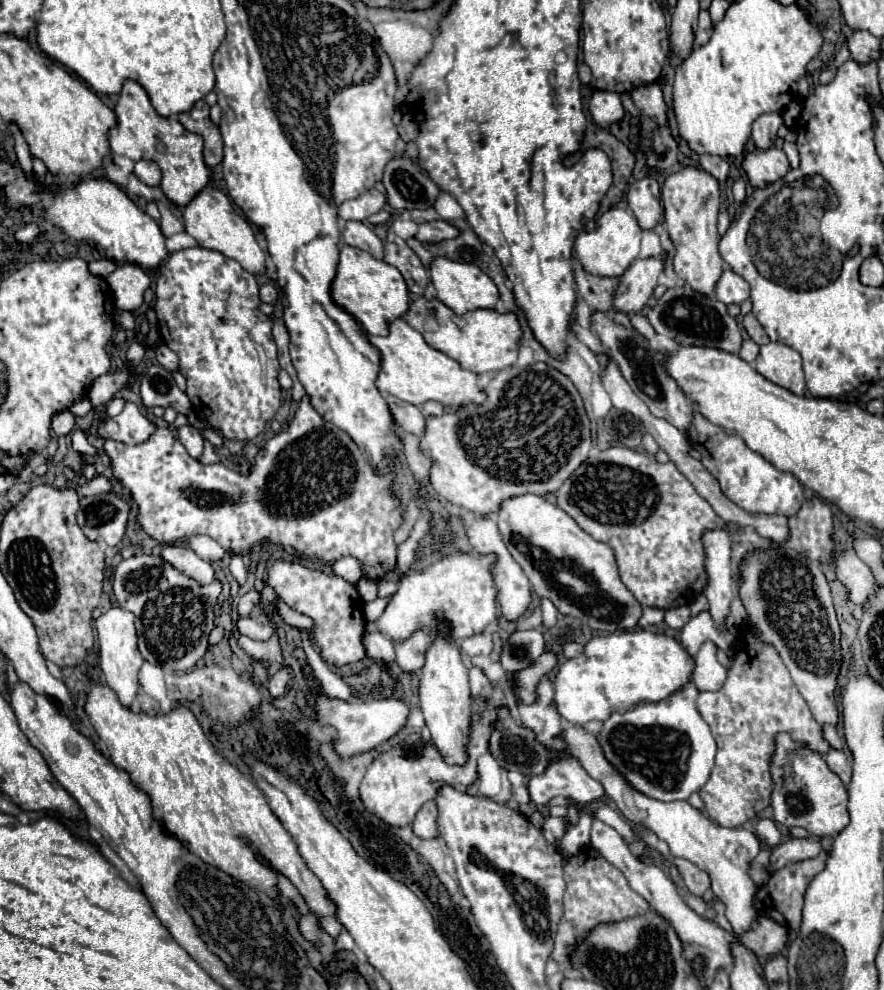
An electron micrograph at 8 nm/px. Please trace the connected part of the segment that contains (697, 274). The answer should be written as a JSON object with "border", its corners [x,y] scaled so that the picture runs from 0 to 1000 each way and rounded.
{"border":[[[774,170],[767,176],[758,176],[749,188],[749,206],[751,206],[751,222],[756,236],[765,248],[762,259],[762,275],[778,285],[787,295],[796,299],[808,297],[808,287],[812,279],[817,279],[819,263],[812,255],[812,212],[814,212],[814,190],[812,182],[796,174],[794,170]]]}

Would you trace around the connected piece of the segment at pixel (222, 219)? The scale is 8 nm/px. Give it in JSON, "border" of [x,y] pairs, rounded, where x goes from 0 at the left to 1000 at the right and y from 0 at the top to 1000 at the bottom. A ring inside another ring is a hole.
{"border":[[[233,188],[229,190],[210,208],[206,214],[208,220],[208,230],[210,234],[229,248],[229,251],[238,251],[238,253],[247,253],[253,259],[267,263],[274,267],[274,271],[283,277],[299,277],[301,269],[299,269],[299,255],[294,253],[287,234],[283,230],[283,226],[262,210],[260,200],[249,194],[247,190]]]}

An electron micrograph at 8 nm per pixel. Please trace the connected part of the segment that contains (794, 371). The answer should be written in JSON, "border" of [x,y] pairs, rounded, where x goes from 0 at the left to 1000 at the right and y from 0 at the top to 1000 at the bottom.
{"border":[[[871,345],[860,349],[860,358],[855,362],[855,374],[869,382],[871,386],[907,400],[912,394],[910,376],[907,376],[907,360],[889,347]]]}

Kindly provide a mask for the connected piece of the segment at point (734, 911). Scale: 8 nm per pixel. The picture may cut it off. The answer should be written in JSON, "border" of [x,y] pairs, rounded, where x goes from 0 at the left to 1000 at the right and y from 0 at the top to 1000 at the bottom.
{"border":[[[643,733],[633,739],[633,743],[638,745],[645,764],[654,766],[658,776],[683,794],[686,802],[697,810],[699,818],[717,834],[738,838],[747,848],[751,848],[758,855],[758,863],[762,867],[781,869],[803,885],[808,905],[821,913],[821,927],[828,933],[828,939],[830,941],[848,939],[857,921],[853,917],[855,893],[846,885],[846,877],[848,871],[860,861],[860,848],[844,836],[817,836],[803,830],[803,826],[799,826],[792,818],[783,816],[778,810],[747,810],[747,808],[735,808],[735,804],[726,804],[726,800],[713,796],[713,792],[708,792],[708,786],[686,768],[686,764],[681,764],[681,754],[676,752],[676,743],[665,739],[663,735]]]}

